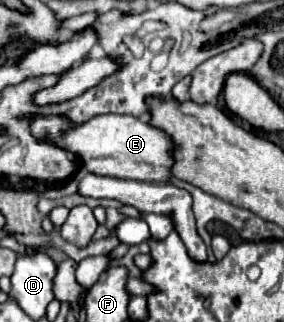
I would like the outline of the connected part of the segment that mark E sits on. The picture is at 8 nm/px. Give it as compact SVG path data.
M100 114L80 126L70 126L70 122L62 116L50 116L32 120L30 130L38 138L48 136L58 146L76 152L82 158L82 166L92 174L154 184L168 184L172 178L172 174L168 174L168 162L172 162L172 158L168 158L168 150L172 150L168 134L160 134L160 130L140 122L134 116Z

